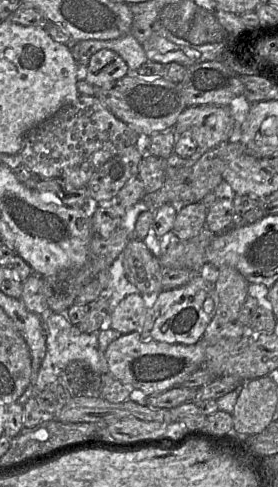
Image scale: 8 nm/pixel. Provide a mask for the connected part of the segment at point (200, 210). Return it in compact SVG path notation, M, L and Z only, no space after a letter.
M196 202L178 207L172 233L180 241L197 236L205 227L207 205L203 202Z

